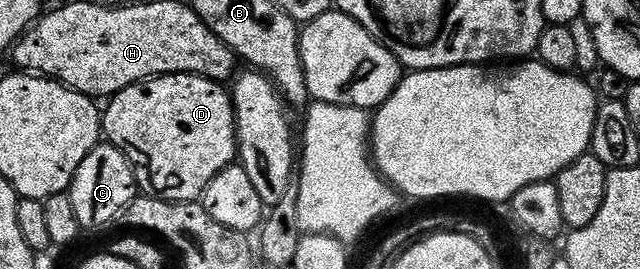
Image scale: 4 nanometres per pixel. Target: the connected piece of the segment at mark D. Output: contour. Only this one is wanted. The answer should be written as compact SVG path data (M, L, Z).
M185 73L152 75L150 79L125 85L106 103L107 108L104 106L101 111L102 134L106 142L129 157L138 190L144 195L158 195L160 199L172 201L198 200L205 185L209 185L221 169L232 166L236 158L235 110L228 88L222 82Z

